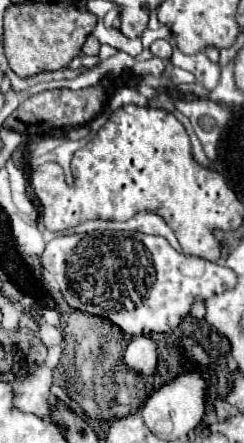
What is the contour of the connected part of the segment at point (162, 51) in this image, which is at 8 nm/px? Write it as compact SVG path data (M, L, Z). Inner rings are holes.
M155 40L155 42L151 44L151 52L153 52L155 56L159 56L159 58L169 60L171 54L173 54L173 48L171 48L171 44L169 44L167 40Z

